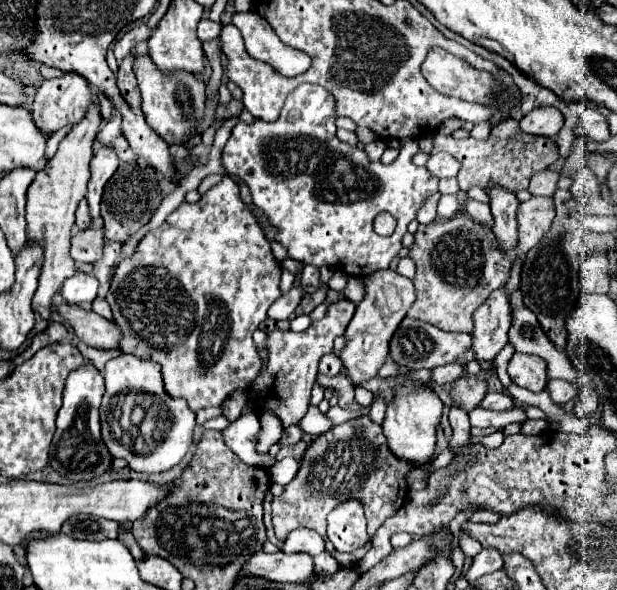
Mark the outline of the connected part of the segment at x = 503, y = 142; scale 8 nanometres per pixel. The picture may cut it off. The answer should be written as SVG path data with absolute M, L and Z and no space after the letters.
M507 118L507 120L499 122L487 140L475 140L475 138L457 140L453 136L445 136L441 132L435 132L431 154L438 152L449 152L461 164L457 180L459 180L459 188L465 192L471 186L491 190L491 186L497 184L497 186L503 186L505 190L517 194L519 190L529 188L529 178L537 170L551 166L559 158L559 150L557 150L555 140L545 138L545 136L525 134L519 128L519 120L515 120L515 118Z

